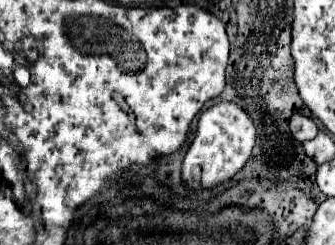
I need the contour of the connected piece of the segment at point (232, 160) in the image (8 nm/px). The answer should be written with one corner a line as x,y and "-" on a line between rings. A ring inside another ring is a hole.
219,101
207,107
199,117
195,139
183,159
183,181
189,187
197,187
197,173
201,187
213,187
231,179
251,157
255,133
257,131
249,113
235,101

